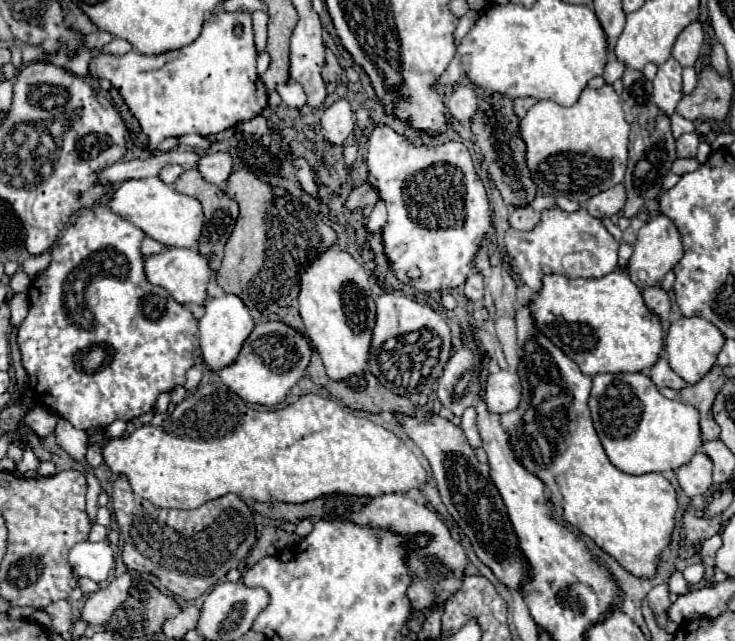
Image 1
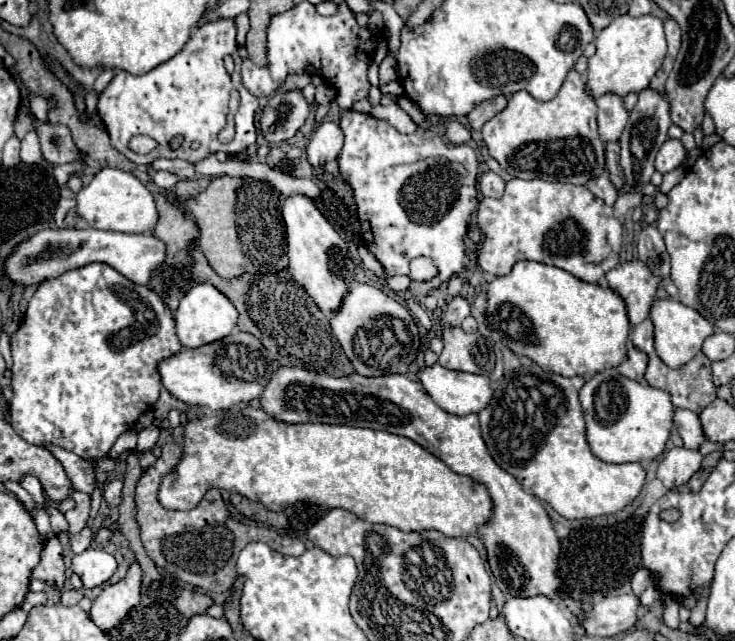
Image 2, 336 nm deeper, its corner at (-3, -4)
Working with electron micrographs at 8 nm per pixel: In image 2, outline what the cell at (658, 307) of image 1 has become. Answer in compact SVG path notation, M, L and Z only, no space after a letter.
M645 319L643 323L639 323L639 327L631 329L631 341L637 349L645 351L647 355L651 355L655 351L655 343L653 343L653 323L651 319Z

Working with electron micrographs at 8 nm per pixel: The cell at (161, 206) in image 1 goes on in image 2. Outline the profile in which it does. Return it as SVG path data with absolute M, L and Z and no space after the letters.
M105 167L97 173L87 187L77 195L77 213L93 229L121 231L121 233L151 233L159 221L159 213L151 191L131 173Z

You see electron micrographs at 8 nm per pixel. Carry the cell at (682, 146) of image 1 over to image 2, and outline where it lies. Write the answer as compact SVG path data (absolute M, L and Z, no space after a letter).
M667 139L657 153L655 169L659 173L669 173L685 161L685 155L687 155L687 151L679 139Z

